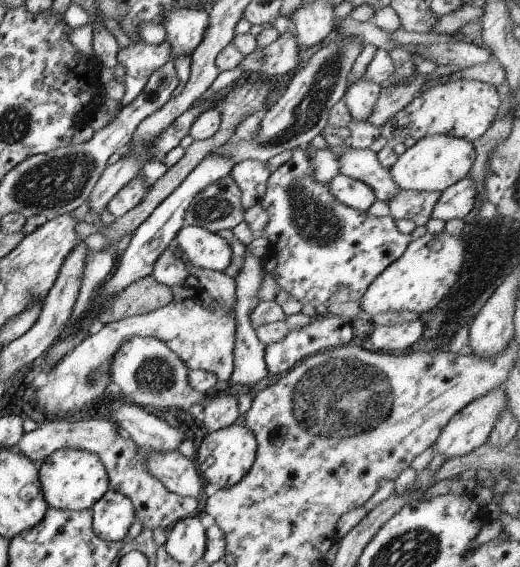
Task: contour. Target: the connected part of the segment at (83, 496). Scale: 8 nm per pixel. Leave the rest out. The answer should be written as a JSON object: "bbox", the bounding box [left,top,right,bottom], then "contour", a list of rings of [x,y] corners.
{"bbox":[38,449,108,510],"contour":[[[57,449],[38,464],[38,479],[43,500],[59,510],[90,509],[107,492],[108,478],[100,458],[83,449]]]}

